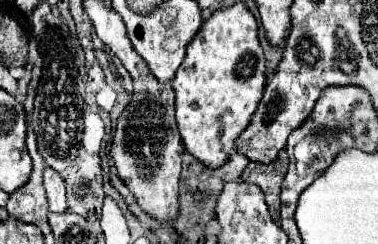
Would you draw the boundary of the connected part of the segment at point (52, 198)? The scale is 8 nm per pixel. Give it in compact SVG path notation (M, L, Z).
M52 168L44 170L44 186L46 186L46 196L48 196L48 204L50 204L50 212L66 212L68 204L66 204L66 188L64 188L64 180L60 178L60 174Z

